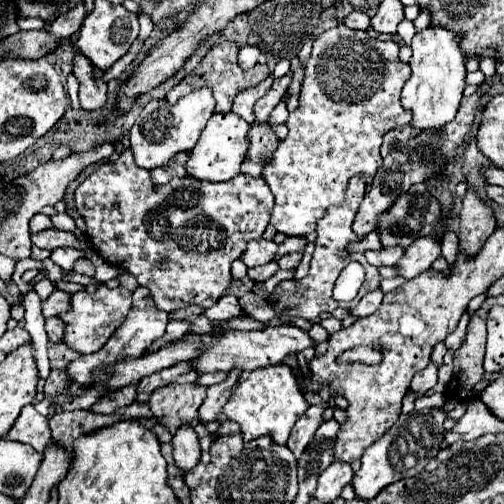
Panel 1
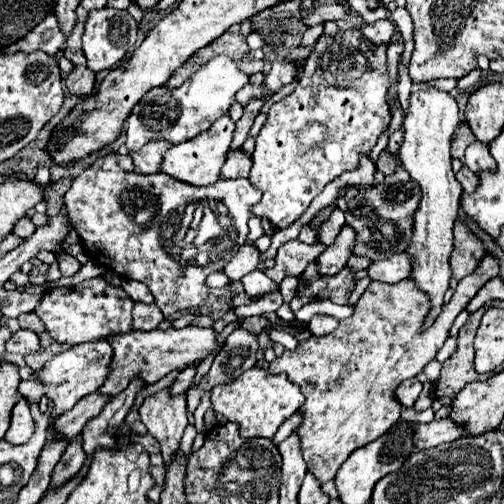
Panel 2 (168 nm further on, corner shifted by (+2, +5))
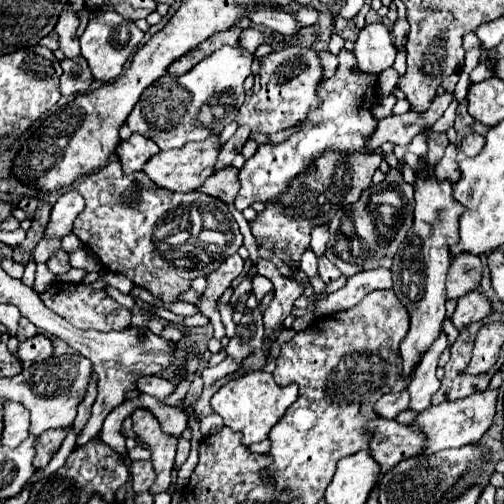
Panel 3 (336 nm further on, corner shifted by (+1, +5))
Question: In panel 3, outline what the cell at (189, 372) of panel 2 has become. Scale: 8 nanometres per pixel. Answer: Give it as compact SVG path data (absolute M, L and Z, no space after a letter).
M146 376L146 378L140 378L136 384L142 394L150 394L158 400L162 400L174 392L174 384L162 376Z

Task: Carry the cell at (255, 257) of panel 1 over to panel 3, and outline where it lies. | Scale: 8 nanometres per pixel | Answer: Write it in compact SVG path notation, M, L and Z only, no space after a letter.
M232 254L212 274L206 276L208 286L202 292L202 298L196 304L196 308L198 308L200 314L204 314L204 316L208 316L212 320L216 340L224 338L224 324L220 322L220 314L216 310L216 300L224 294L226 288L230 288L232 280L242 272L242 268L244 268L244 260L238 254Z

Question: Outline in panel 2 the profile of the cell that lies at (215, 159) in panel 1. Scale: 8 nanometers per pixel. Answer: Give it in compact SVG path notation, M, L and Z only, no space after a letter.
M223 114L209 130L201 132L193 140L171 146L163 156L161 170L177 180L183 180L183 182L189 182L195 186L209 186L209 184L217 182L221 166L225 164L225 158L227 158L231 140L233 140L233 130L235 130L235 122L231 120L229 114Z

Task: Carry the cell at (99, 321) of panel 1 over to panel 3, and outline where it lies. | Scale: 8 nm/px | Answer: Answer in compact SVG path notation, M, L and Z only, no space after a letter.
M54 282L48 292L42 294L42 302L46 308L54 310L58 316L74 324L76 328L82 330L100 330L100 332L110 332L110 330L122 330L130 326L130 310L114 302L106 292L102 290L92 290L84 284L66 284L66 282Z

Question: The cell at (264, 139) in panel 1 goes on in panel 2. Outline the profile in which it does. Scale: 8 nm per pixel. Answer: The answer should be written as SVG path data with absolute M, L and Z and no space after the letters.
M243 148L231 150L227 154L227 162L221 168L221 178L247 178L251 172L253 158Z

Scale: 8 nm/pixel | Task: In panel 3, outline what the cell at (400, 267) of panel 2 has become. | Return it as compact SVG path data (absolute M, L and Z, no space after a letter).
M388 268L358 272L358 276L352 276L344 288L340 288L338 292L320 300L318 304L314 304L314 314L326 316L326 314L342 312L346 308L356 306L366 294L370 294L374 290L386 290L386 288L392 288L392 276L390 276Z

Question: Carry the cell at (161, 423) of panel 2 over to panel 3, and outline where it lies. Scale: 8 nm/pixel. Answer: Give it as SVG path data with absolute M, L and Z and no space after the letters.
M138 408L132 414L134 420L134 434L148 446L152 452L152 464L156 472L156 480L150 486L150 494L160 494L166 492L168 486L172 484L170 472L174 468L174 456L176 456L176 444L178 440L172 436L166 436L160 430L160 422L144 408Z

